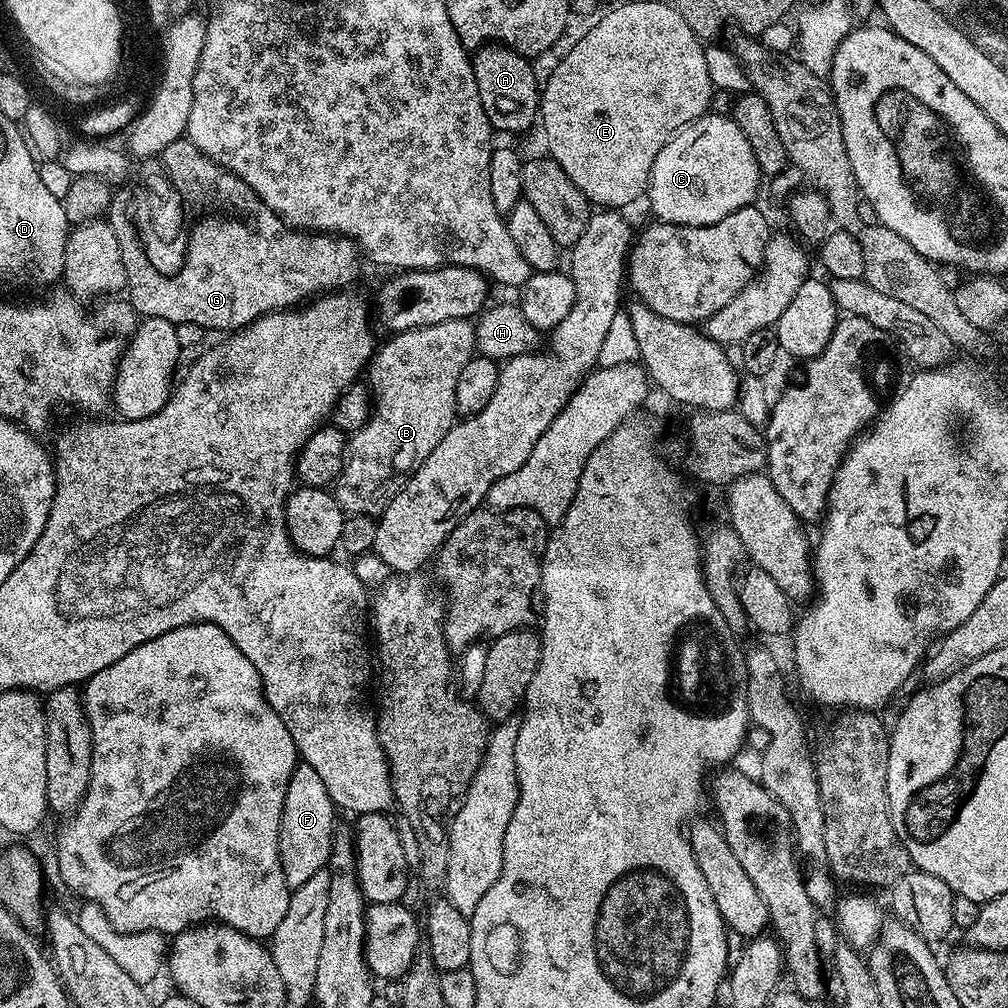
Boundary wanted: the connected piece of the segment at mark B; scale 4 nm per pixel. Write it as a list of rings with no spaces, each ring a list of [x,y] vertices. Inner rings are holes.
[[[471,319],[412,328],[409,332],[395,333],[385,344],[383,341],[379,345],[366,369],[366,384],[374,397],[374,411],[358,431],[351,433],[346,444],[344,465],[334,481],[334,495],[345,514],[380,517],[386,506],[390,506],[392,499],[403,490],[409,476],[418,471],[426,458],[430,458],[434,446],[438,446],[438,442],[442,442],[457,423],[458,374],[462,374],[462,366],[472,360],[476,351],[476,325]]]

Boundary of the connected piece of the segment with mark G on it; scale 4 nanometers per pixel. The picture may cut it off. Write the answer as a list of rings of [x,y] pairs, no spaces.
[[[187,138],[170,142],[167,162],[185,201],[192,208],[200,208],[204,215],[197,218],[196,225],[191,225],[184,264],[179,272],[168,275],[155,268],[152,259],[147,256],[145,241],[140,241],[120,198],[113,199],[106,213],[107,222],[118,237],[118,246],[122,250],[122,266],[126,266],[126,299],[141,317],[150,320],[162,318],[175,325],[192,324],[205,330],[217,328],[220,334],[228,334],[253,324],[259,316],[268,312],[295,309],[317,294],[335,294],[355,282],[360,272],[362,250],[354,240],[336,239],[328,234],[305,234],[285,224],[278,214],[261,202],[250,186],[246,186],[246,182],[221,164],[214,163]]]

